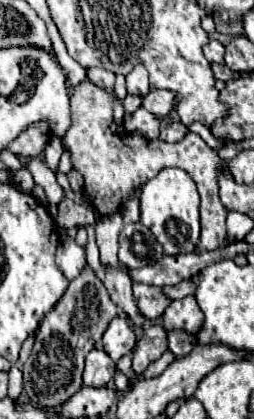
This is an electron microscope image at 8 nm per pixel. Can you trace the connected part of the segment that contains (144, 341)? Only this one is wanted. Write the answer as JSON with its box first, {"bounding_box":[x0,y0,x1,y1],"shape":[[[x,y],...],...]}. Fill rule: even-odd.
{"bounding_box":[132,326,166,374],"shape":[[[148,326],[144,330],[144,336],[136,342],[134,354],[132,354],[132,368],[136,374],[142,374],[152,362],[156,362],[164,350],[166,344],[166,330],[162,326]]]}

